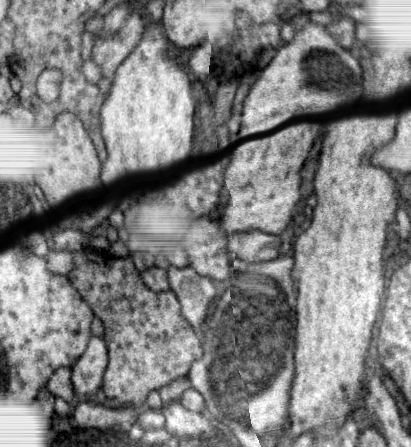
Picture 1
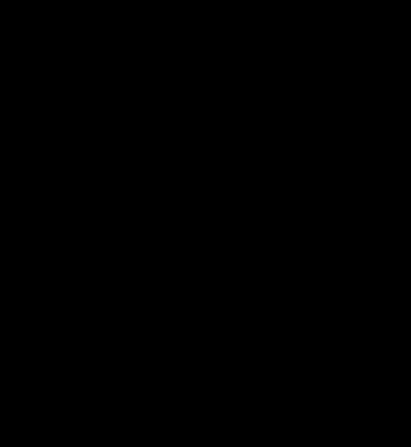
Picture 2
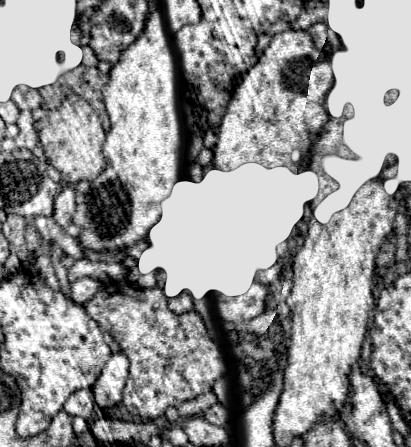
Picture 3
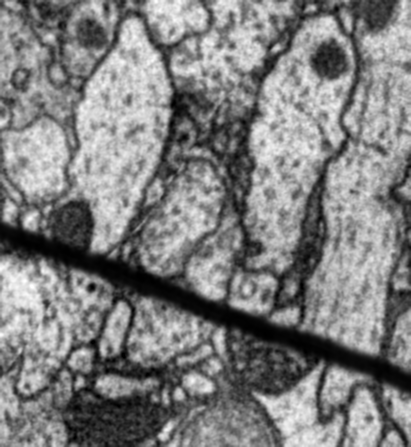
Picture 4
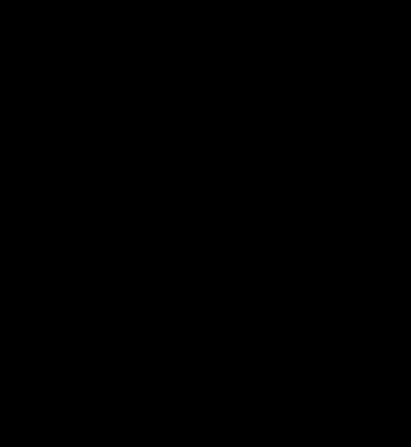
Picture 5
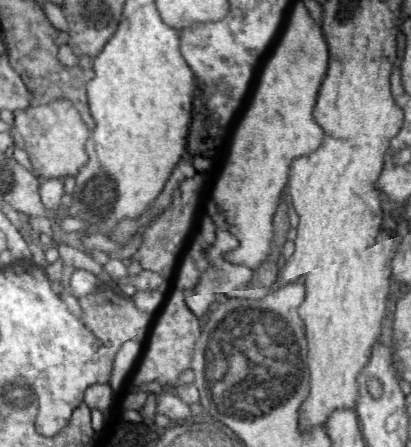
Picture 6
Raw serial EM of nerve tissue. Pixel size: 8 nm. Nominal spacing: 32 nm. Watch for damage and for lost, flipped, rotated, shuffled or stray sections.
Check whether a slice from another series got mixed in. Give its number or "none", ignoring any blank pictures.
none

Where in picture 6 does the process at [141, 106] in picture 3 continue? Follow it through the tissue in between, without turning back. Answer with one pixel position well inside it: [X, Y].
[139, 105]

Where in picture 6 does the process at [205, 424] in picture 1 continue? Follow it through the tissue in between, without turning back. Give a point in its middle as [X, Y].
[169, 405]

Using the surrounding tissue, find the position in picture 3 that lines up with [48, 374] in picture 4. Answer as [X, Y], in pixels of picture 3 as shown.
[47, 417]

